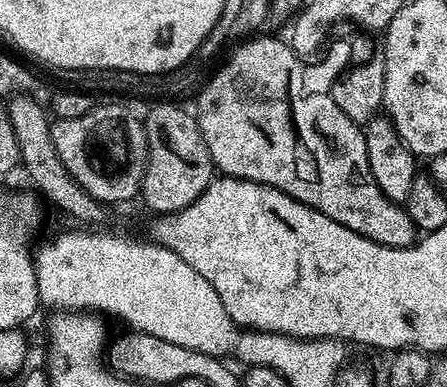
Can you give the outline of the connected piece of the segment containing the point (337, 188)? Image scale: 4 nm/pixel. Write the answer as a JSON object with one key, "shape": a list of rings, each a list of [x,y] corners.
{"shape":[[[261,37],[246,38],[242,42],[245,44],[210,79],[208,76],[196,96],[195,118],[213,158],[214,168],[231,179],[271,185],[287,193],[290,199],[315,208],[319,213],[331,217],[331,221],[339,221],[339,225],[365,235],[376,243],[388,247],[414,246],[419,228],[402,204],[393,202],[381,192],[371,173],[364,130],[351,121],[351,117],[347,117],[339,105],[335,105],[332,94],[327,94],[313,95],[313,107],[317,106],[317,111],[321,111],[321,115],[317,115],[317,135],[313,135],[313,131],[299,131],[294,126],[289,89],[289,71],[296,69],[299,57],[286,40],[284,43],[281,39],[257,38]]]}

